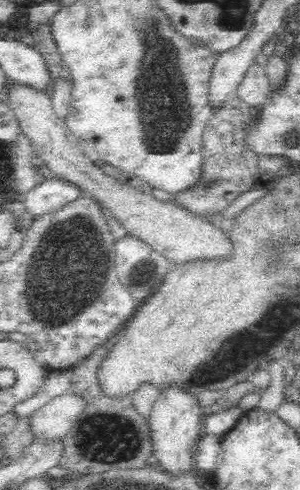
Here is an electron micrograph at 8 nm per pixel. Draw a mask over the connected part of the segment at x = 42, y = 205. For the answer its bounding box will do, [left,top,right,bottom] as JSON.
[22,178,84,217]

